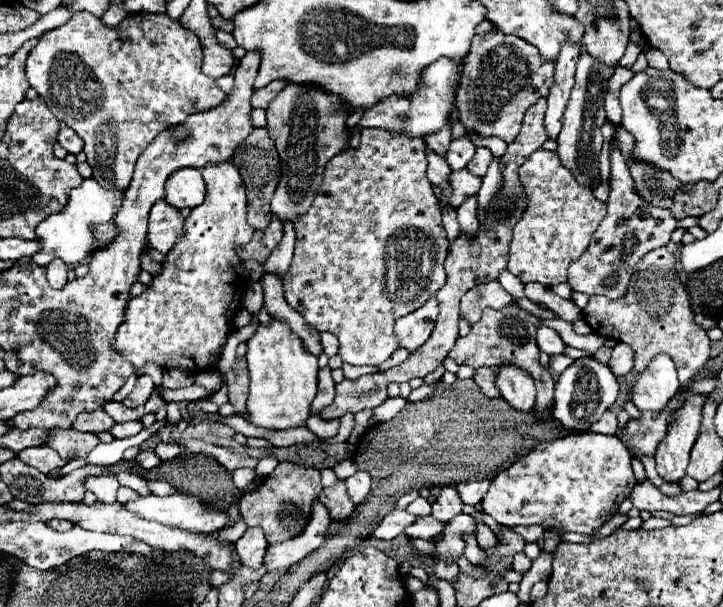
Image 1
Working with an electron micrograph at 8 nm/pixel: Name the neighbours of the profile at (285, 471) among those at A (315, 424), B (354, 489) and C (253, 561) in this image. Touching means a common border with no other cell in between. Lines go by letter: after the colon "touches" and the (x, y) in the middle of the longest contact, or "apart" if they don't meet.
A: apart
B: apart
C: touches (263, 532)

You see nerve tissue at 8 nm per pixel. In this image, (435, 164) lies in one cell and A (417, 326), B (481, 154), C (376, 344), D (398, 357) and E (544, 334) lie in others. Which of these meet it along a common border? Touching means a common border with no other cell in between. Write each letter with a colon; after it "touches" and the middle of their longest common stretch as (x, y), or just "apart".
A: apart
B: apart
C: touches (426, 169)
D: apart
E: apart

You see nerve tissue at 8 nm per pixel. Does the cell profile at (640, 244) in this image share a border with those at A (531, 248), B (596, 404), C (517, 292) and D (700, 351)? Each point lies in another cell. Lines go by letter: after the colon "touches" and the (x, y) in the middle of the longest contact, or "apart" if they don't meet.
A: touches (588, 243)
B: apart
C: apart
D: touches (630, 278)

